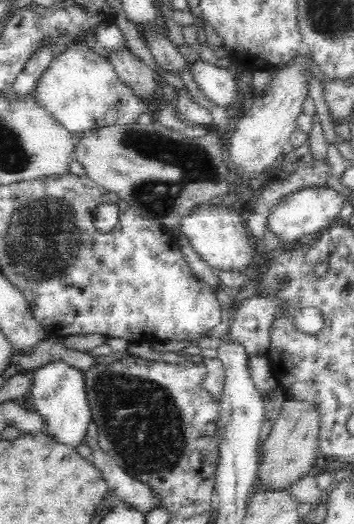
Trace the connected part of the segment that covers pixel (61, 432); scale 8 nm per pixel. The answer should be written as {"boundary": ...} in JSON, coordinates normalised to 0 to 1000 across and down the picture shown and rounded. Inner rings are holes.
{"boundary":[[[141,685],[90,708],[88,760],[99,782],[130,802],[141,832],[189,853],[218,853],[246,830],[257,784],[246,760],[237,708],[172,685]]]}

